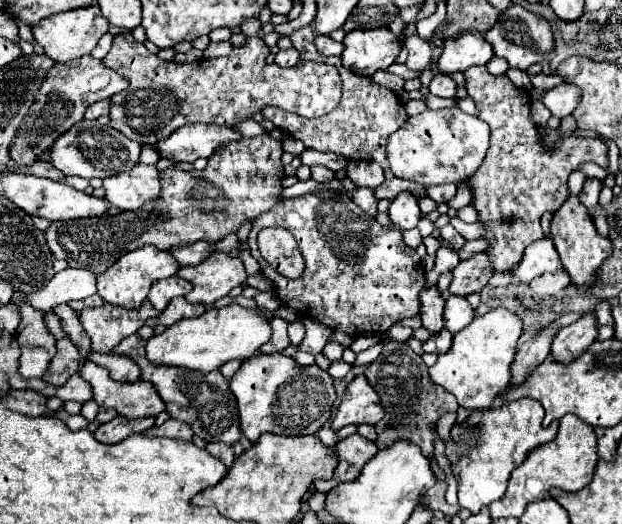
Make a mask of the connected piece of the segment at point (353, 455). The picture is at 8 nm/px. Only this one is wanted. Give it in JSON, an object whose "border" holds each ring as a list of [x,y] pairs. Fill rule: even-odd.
{"border":[[[353,434],[345,440],[339,440],[333,446],[333,450],[335,450],[337,462],[339,462],[335,472],[333,472],[333,478],[313,482],[315,488],[323,494],[333,490],[341,482],[353,482],[355,478],[359,478],[363,466],[377,454],[377,446],[371,440],[365,440],[359,434]]]}

